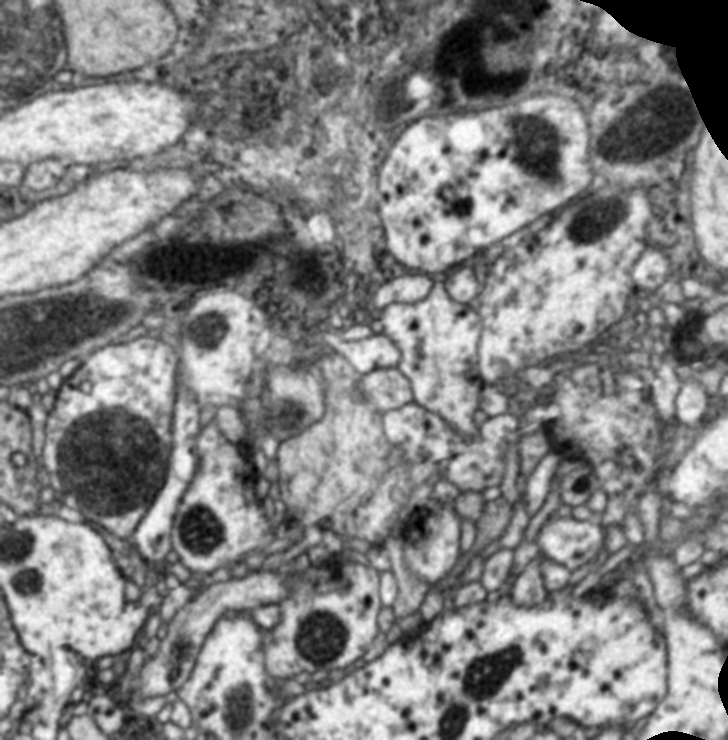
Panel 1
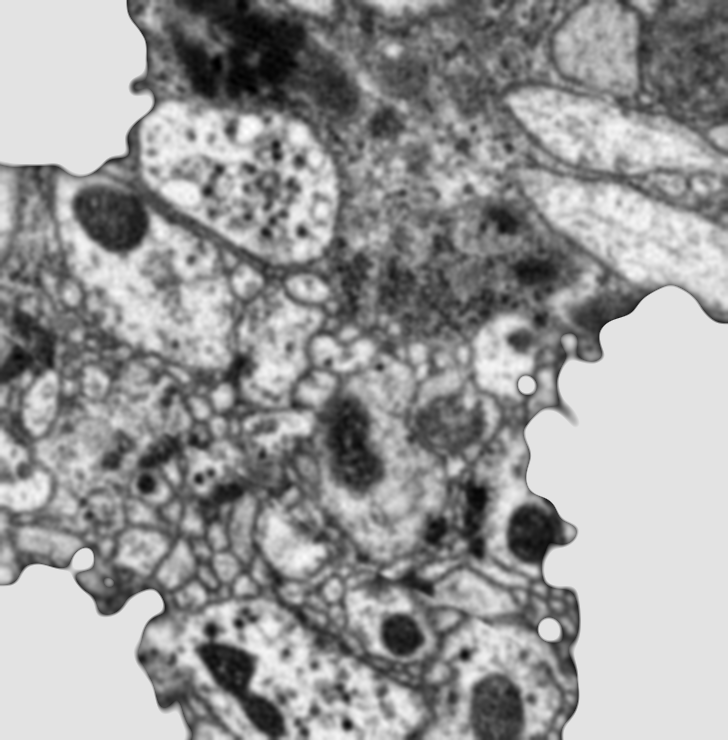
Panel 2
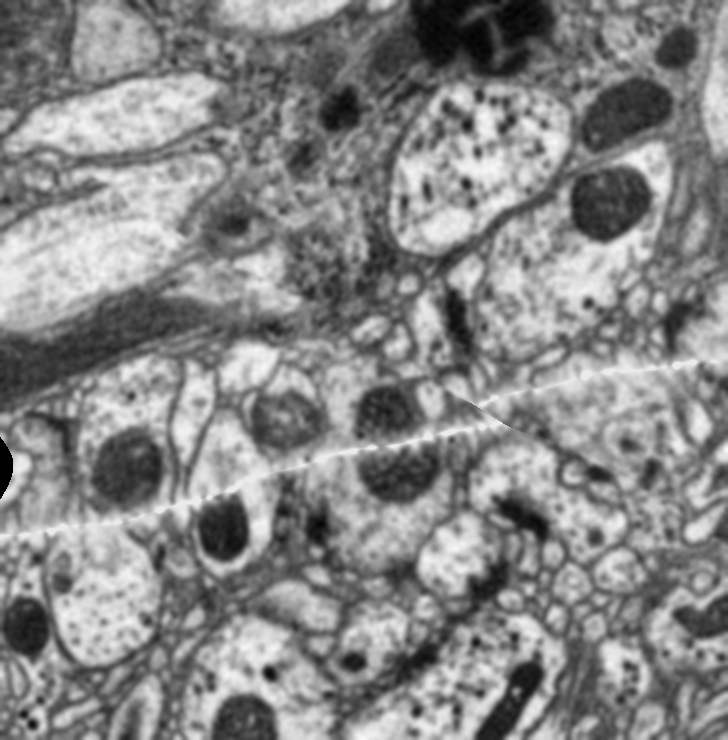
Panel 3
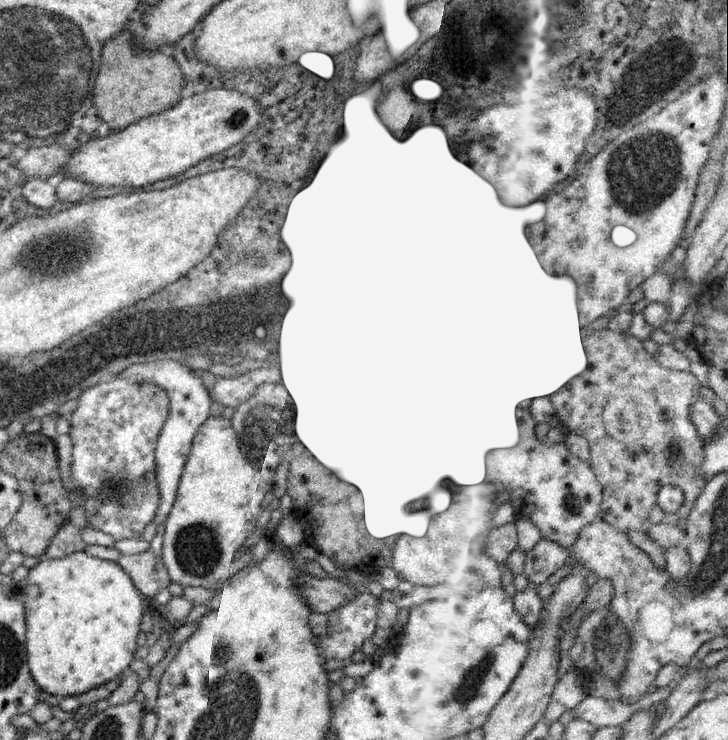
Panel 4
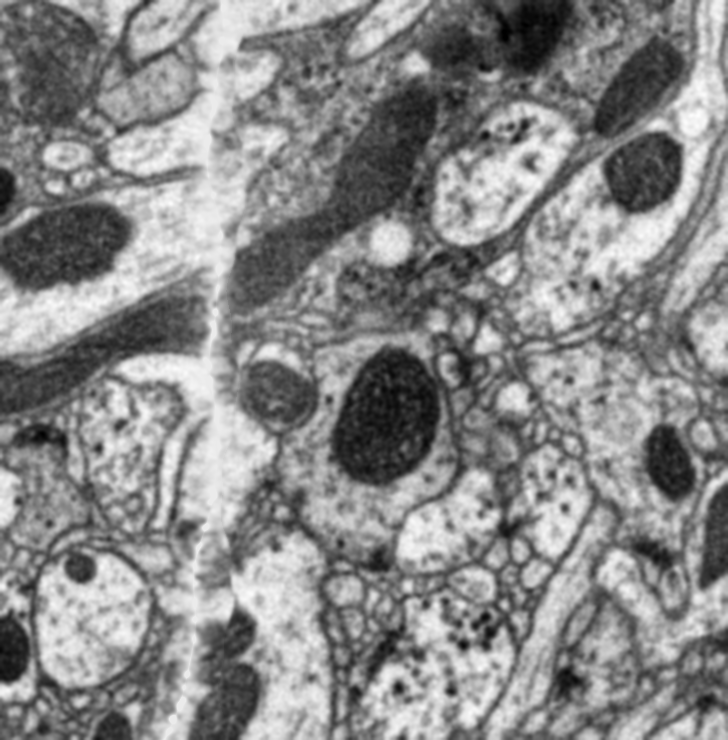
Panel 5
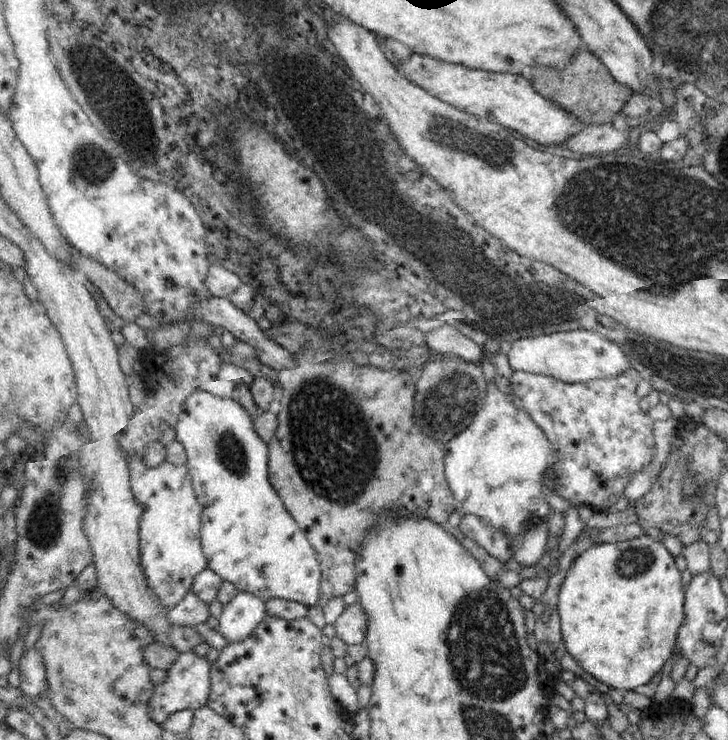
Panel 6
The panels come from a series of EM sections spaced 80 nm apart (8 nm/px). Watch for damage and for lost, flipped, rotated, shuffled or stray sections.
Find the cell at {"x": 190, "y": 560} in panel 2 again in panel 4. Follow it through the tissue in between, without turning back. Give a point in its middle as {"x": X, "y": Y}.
{"x": 547, "y": 557}

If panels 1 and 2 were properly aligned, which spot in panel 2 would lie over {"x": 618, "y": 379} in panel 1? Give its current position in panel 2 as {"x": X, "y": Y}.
{"x": 106, "y": 387}

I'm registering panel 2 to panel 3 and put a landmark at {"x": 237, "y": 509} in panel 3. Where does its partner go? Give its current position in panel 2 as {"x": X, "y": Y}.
{"x": 518, "y": 515}

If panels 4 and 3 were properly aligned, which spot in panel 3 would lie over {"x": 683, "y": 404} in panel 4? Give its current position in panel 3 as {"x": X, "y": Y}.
{"x": 684, "y": 423}

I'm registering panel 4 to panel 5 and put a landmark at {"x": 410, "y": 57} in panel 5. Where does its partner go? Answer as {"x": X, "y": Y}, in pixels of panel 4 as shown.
{"x": 403, "y": 98}

